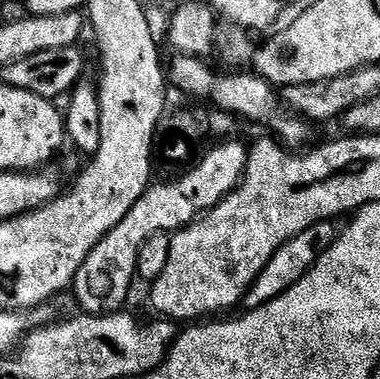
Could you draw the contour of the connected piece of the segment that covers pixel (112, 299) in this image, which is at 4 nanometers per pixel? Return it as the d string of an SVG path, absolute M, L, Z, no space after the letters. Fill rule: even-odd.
M118 228L110 231L88 254L74 278L73 291L84 313L108 315L120 311L129 296L133 280L137 276L138 256L144 246L146 231Z

